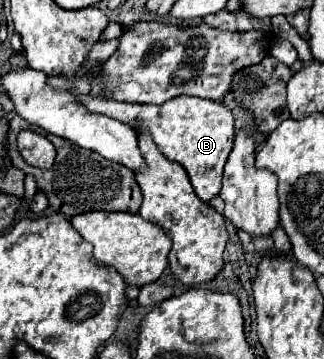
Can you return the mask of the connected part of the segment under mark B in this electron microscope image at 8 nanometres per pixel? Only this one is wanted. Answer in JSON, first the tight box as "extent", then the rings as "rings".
{"extent":[119,95,233,201],"rings":[[[179,95],[163,105],[141,105],[127,103],[127,115],[121,115],[119,121],[127,123],[139,133],[149,133],[159,151],[169,159],[185,167],[191,185],[201,201],[209,201],[221,191],[223,165],[233,149],[233,115],[219,101]]]}

